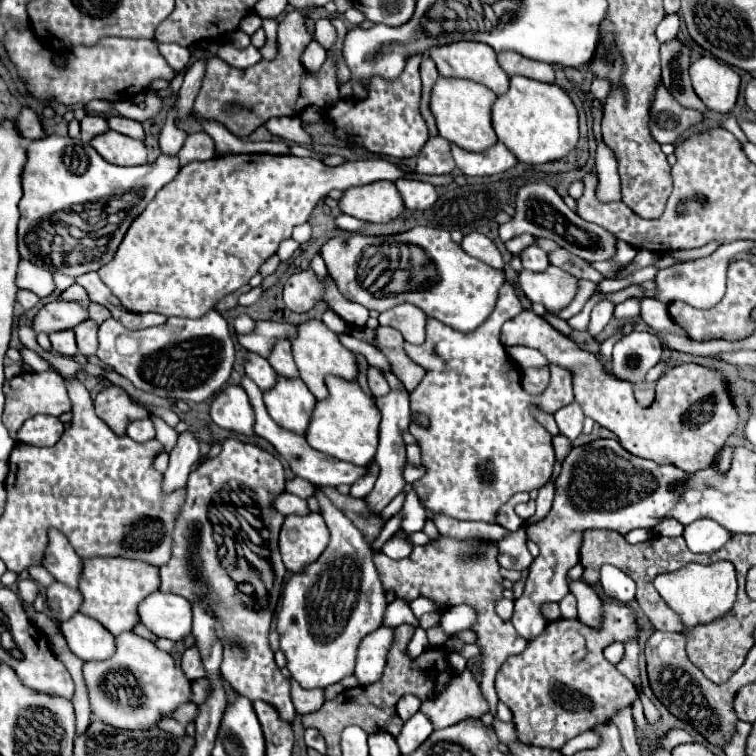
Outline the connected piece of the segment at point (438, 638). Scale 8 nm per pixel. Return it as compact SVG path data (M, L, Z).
M439 625L431 627L431 629L427 631L427 637L429 637L429 645L431 645L431 647L443 647L445 641L447 641L447 635L441 631Z

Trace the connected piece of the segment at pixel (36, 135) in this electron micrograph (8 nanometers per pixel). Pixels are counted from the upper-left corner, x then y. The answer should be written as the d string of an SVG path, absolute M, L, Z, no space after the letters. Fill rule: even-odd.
M29 107L21 109L21 113L15 119L15 127L17 127L19 135L25 137L25 139L41 139L41 137L45 137L43 127L39 123L39 117Z

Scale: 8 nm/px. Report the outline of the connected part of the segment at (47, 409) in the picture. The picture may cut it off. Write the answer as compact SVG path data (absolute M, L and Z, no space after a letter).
M25 371L9 381L5 381L5 411L3 411L3 425L7 427L7 431L11 435L15 435L21 425L33 417L33 415L39 415L39 413L45 413L45 415L63 415L67 411L71 411L71 399L69 399L69 393L67 393L67 387L63 383L63 379L53 373L53 371L47 371L47 373L33 373L33 371Z

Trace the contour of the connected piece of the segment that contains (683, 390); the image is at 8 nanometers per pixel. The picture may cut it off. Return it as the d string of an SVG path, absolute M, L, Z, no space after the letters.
M523 311L515 319L507 321L501 329L501 341L507 347L533 347L541 351L549 363L573 369L575 401L581 405L583 413L601 427L613 431L623 449L627 449L631 455L645 457L659 465L671 463L685 473L697 473L713 465L725 439L737 429L737 413L727 395L725 381L717 371L701 365L689 363L667 369L659 377L653 405L643 409L633 397L631 383L619 381L609 369L605 369L595 353L581 349L533 311Z

